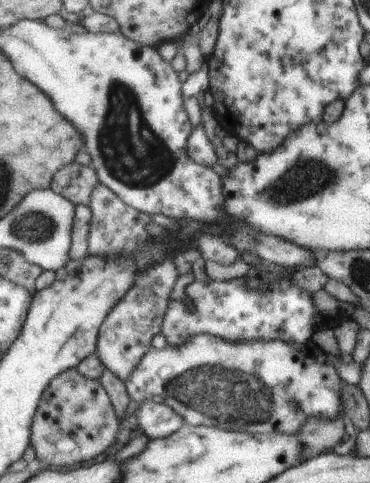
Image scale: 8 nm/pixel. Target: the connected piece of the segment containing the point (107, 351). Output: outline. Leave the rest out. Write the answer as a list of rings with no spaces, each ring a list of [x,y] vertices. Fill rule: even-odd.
[[[173,258],[159,260],[145,272],[139,272],[138,283],[127,293],[127,296],[115,306],[114,311],[107,316],[99,335],[97,355],[105,364],[107,370],[113,372],[121,382],[127,382],[131,374],[135,374],[137,366],[150,351],[151,340],[161,333],[163,318],[169,304],[169,296],[179,280],[179,270]]]

